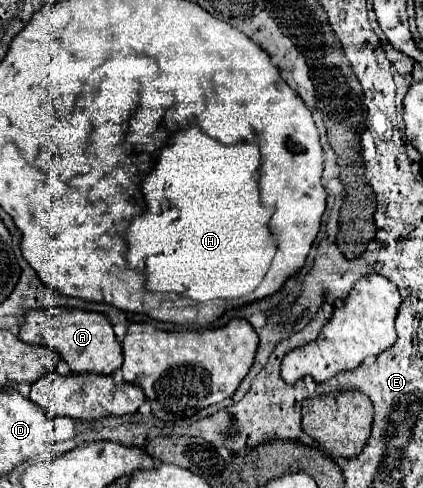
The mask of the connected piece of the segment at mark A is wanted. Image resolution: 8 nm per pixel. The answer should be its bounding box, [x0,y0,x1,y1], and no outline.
[18,308,122,376]

